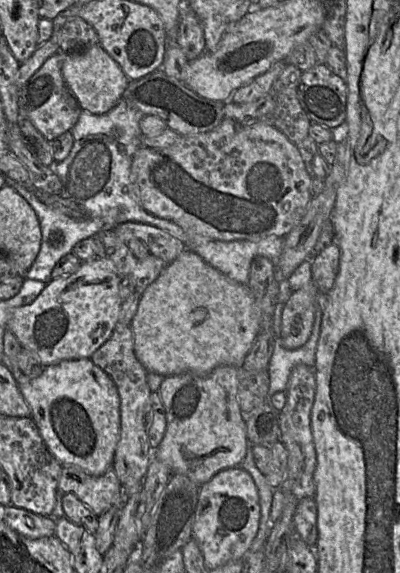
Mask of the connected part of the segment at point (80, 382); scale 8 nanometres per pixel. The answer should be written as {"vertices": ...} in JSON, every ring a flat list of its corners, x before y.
{"vertices":[[90,359,64,360,44,367,40,376,18,385,40,436,62,466,77,466,93,476,113,468,120,438,120,397,108,374]]}

